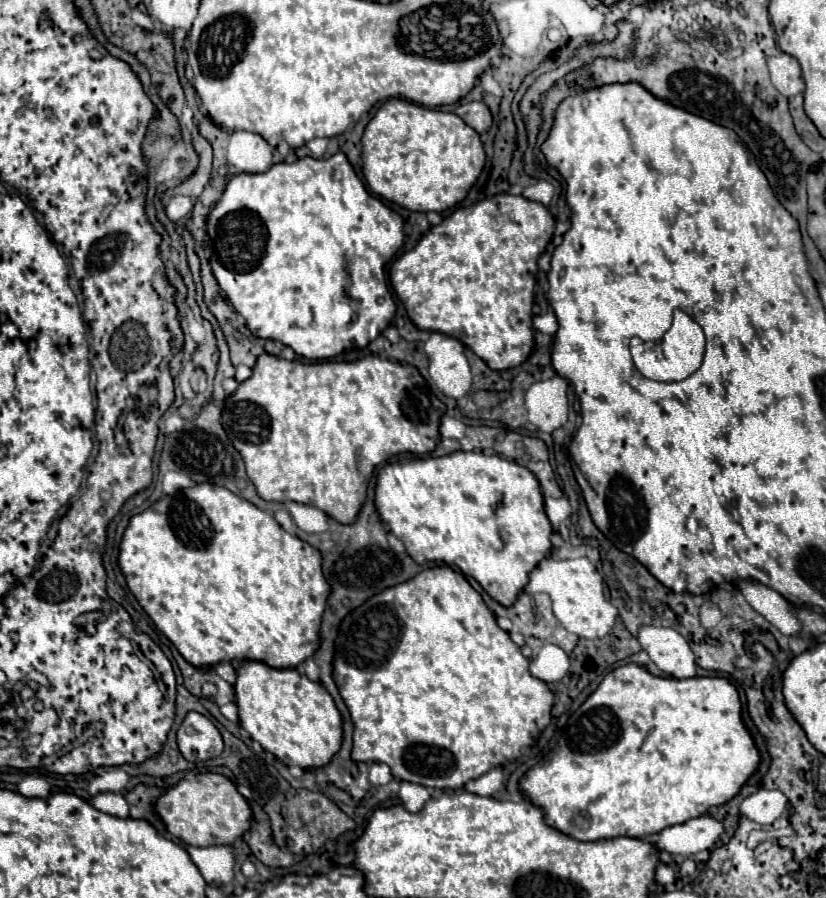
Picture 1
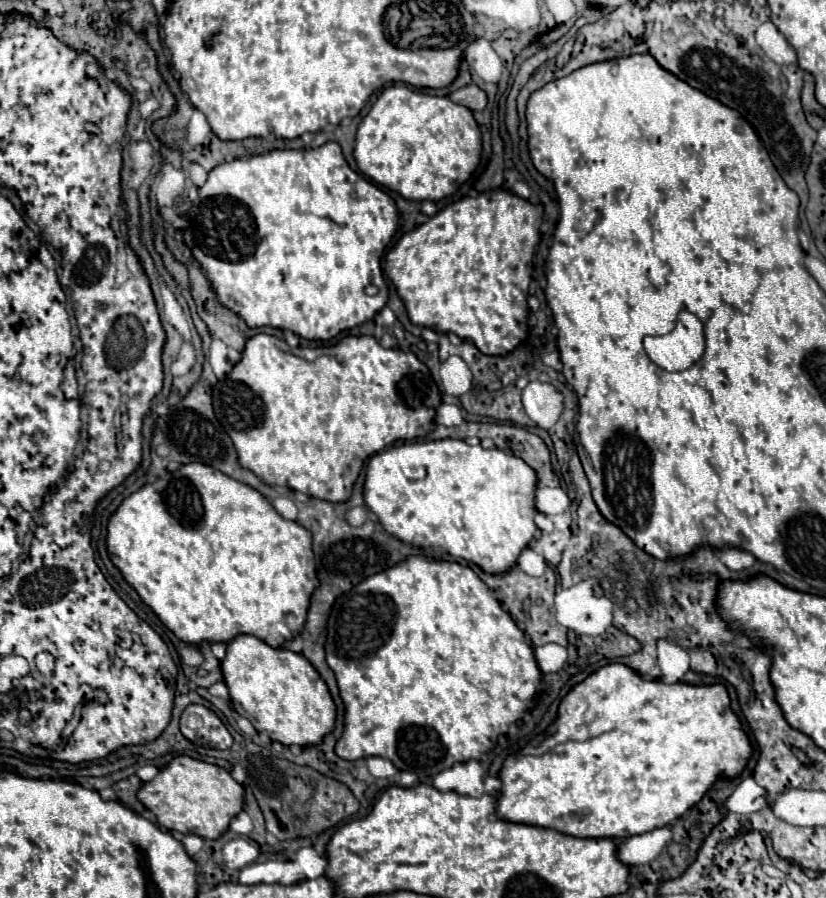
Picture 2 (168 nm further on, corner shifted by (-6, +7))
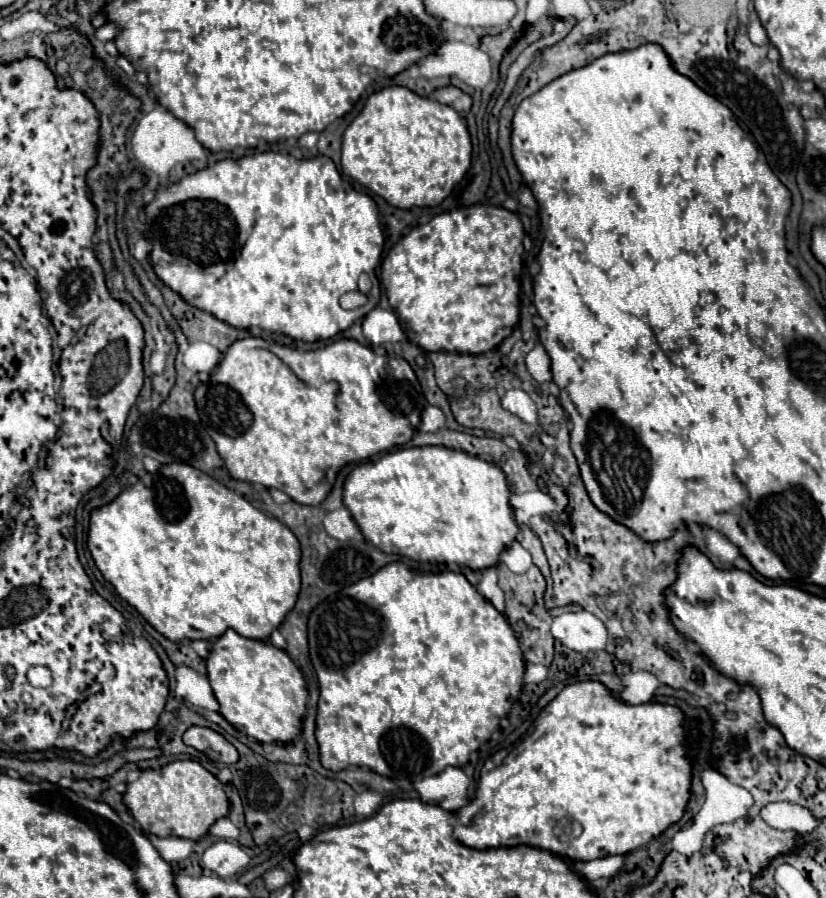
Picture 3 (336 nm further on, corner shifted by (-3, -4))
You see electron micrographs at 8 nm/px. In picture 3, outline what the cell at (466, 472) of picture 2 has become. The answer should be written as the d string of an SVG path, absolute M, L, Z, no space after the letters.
M444 446L404 448L382 454L358 464L344 484L344 504L370 544L378 546L386 554L398 554L422 562L436 560L458 564L472 570L496 566L500 552L516 540L520 526L512 516L512 506L508 502L510 496L508 480L504 480L504 472L500 472L496 464Z

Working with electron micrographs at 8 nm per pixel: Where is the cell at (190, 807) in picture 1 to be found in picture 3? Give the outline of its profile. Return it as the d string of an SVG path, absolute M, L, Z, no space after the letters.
M176 760L160 770L144 770L124 792L124 804L142 824L144 832L156 836L178 836L194 842L202 840L212 824L228 816L230 810L220 780L194 760Z

